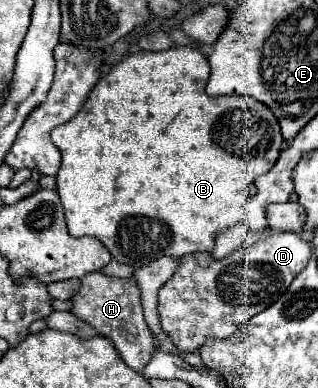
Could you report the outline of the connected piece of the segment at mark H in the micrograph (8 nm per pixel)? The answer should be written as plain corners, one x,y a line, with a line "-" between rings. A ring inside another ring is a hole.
101,271
85,275
81,279
81,287
77,295
71,297
73,307
71,313
79,317
81,321
89,323
97,333
109,337
119,351
121,359
135,371
143,371
143,367
153,359
155,353
155,341
153,335
143,319
143,307
141,307
141,291
139,285
133,279
119,279
101,275

